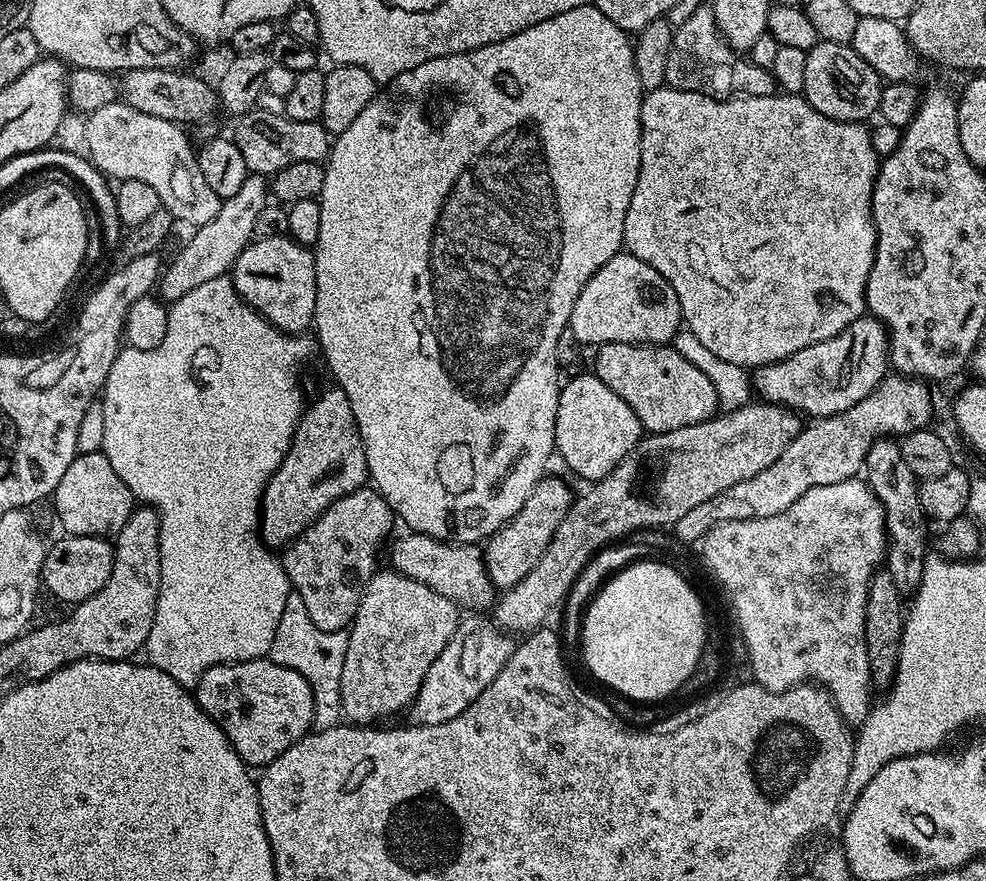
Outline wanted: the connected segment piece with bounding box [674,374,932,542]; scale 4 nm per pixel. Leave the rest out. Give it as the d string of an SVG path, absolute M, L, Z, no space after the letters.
M899 374L885 375L884 379L880 381L880 385L866 398L862 398L862 402L850 406L850 410L842 410L833 416L817 419L815 422L809 423L812 424L809 428L808 425L801 427L794 442L790 442L790 446L786 446L786 450L782 450L778 462L770 462L770 466L766 466L766 470L754 474L754 478L746 478L746 482L738 482L734 486L730 486L730 490L722 490L722 494L718 494L706 502L701 502L686 514L682 514L682 518L678 518L674 525L677 538L696 540L695 542L703 541L713 524L721 524L727 520L768 518L770 514L778 514L782 510L786 510L786 506L796 502L806 490L812 490L814 486L831 486L834 482L846 482L859 477L864 466L864 458L876 440L899 438L905 436L907 432L929 427L928 419L932 416L932 396L928 393L928 388L929 385L919 378Z

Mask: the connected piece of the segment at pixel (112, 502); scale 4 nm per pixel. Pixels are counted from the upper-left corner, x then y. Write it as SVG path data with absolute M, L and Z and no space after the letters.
M81 451L74 462L70 462L66 474L62 474L62 482L58 482L54 493L56 516L67 535L112 538L126 526L126 518L130 518L134 507L134 497L126 482L118 478L114 466L110 466L110 458L106 458L103 451L95 451Z

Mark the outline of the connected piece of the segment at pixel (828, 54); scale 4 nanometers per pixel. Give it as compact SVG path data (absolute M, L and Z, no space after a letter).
M820 40L806 52L806 86L804 99L831 120L867 121L867 116L875 117L880 110L880 90L882 77L866 58L862 58L847 44Z

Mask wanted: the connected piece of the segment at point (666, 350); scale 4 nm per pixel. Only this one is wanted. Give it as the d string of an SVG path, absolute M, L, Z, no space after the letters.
M610 342L599 345L595 352L594 375L638 414L638 422L645 433L682 430L682 426L694 426L717 415L718 401L710 378L706 378L698 366L690 366L675 346Z

